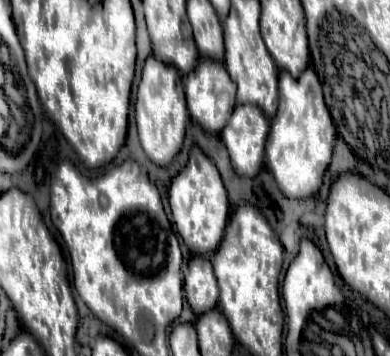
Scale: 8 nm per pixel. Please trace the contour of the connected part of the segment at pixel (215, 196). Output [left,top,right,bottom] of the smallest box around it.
[169,147,229,255]

